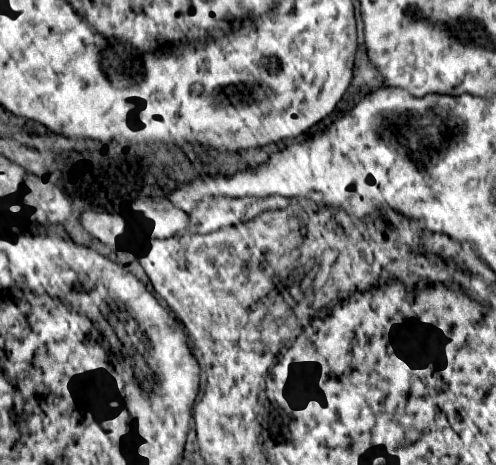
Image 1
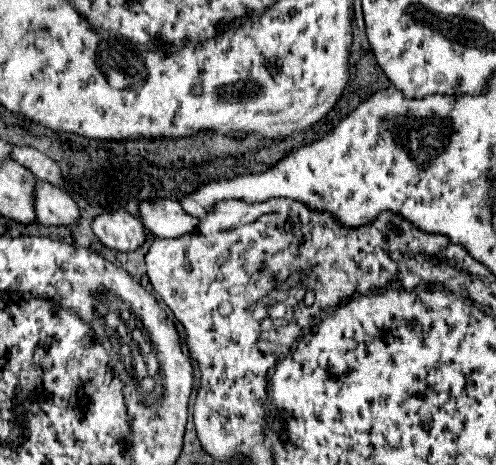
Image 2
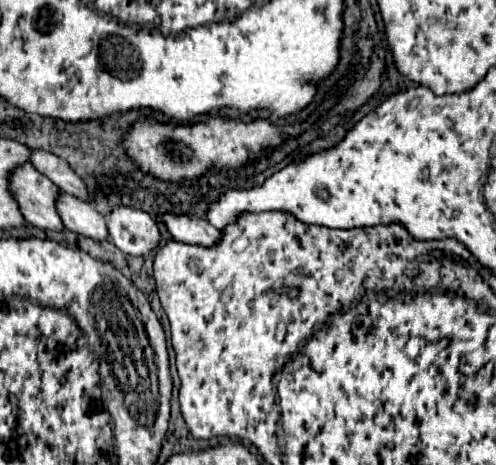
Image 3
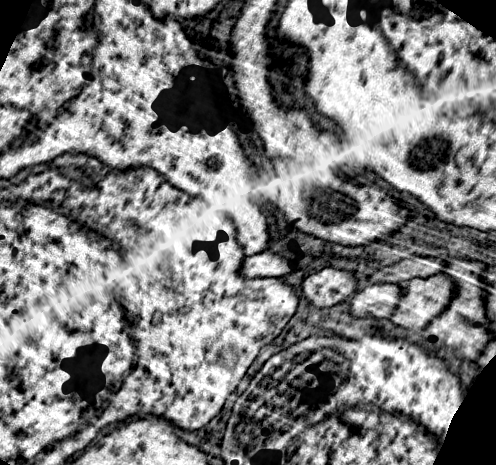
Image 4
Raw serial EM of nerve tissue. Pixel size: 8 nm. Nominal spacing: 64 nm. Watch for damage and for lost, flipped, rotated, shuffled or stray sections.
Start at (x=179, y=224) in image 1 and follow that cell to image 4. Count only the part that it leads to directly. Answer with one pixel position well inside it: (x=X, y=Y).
(x=264, y=264)

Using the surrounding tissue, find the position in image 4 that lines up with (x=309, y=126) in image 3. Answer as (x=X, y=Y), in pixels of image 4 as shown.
(x=256, y=107)

